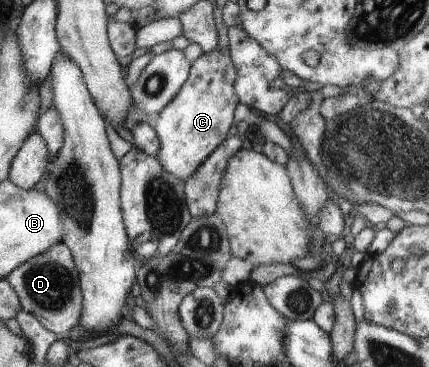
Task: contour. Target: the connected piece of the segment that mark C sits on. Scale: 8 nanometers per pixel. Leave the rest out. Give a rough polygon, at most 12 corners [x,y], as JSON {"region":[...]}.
{"region":[[217,46],[158,110],[155,158],[180,181],[229,126],[235,67]]}

